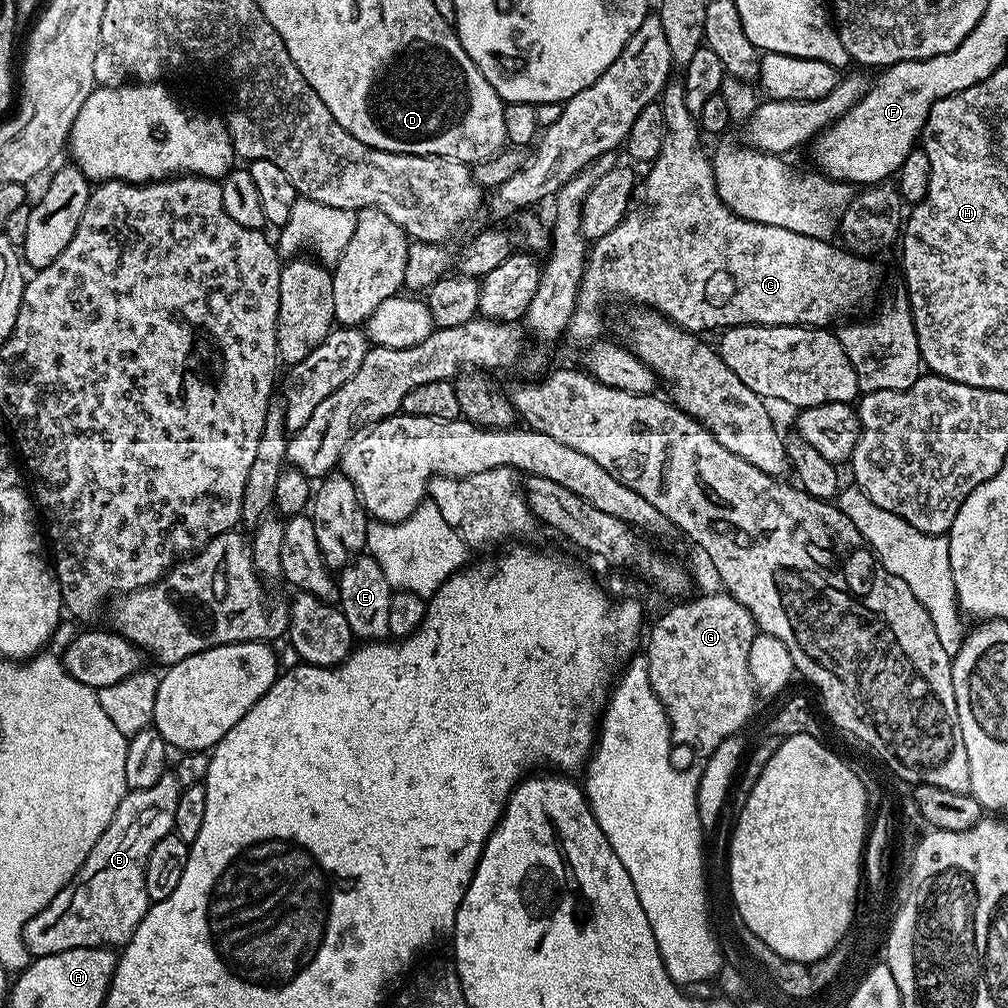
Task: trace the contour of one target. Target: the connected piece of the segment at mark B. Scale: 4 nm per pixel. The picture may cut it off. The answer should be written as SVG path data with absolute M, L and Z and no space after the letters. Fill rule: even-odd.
M166 774L158 778L154 786L133 788L122 798L110 826L106 826L102 838L94 842L94 850L90 850L86 862L80 867L76 877L44 909L34 914L30 922L26 922L24 941L34 958L75 948L102 948L127 944L138 922L142 922L142 918L150 907L144 877L150 850L154 850L154 845L162 838L173 835L174 810L178 810L178 798L181 791L175 775Z

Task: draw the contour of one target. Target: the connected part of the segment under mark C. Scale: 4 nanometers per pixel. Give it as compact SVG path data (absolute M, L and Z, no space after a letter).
M680 78L669 79L667 86L662 93L662 107L666 120L666 138L662 138L662 150L656 156L652 168L648 172L648 177L643 177L642 183L634 193L636 205L629 207L627 214L618 222L610 234L598 238L588 249L588 259L584 261L584 276L580 279L580 292L576 295L576 309L572 312L572 317L568 322L566 336L572 340L584 340L583 342L596 342L601 339L604 332L604 316L600 313L600 307L607 300L612 300L615 296L625 296L628 300L633 300L633 305L643 306L648 310L655 310L660 315L671 320L680 328L685 328L688 332L697 334L708 334L711 328L723 330L742 326L743 324L761 324L762 326L790 326L795 324L801 328L828 328L831 320L839 321L841 318L848 318L855 308L860 308L864 300L868 300L876 292L876 268L871 264L871 259L861 258L843 247L835 248L835 243L819 240L814 237L807 237L804 234L796 234L792 230L786 230L780 226L764 225L762 222L748 221L746 218L738 217L728 208L726 202L719 197L716 189L715 175L712 172L712 162L709 153L704 153L704 148L700 145L702 131L697 117L690 110L686 110L686 94L684 93L684 81Z

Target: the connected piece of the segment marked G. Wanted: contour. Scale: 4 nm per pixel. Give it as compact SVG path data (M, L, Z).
M723 590L712 592L709 596L700 596L697 600L693 598L685 599L683 602L676 602L673 608L668 608L656 620L656 625L652 628L652 633L646 636L646 644L648 640L648 653L646 659L648 661L648 673L650 674L650 686L654 686L654 694L658 694L658 698L662 702L662 706L668 715L668 721L672 727L672 742L673 745L684 748L693 748L696 752L701 752L704 758L707 758L715 750L718 745L726 738L737 735L741 731L739 729L752 716L752 711L755 710L756 698L751 693L751 688L748 685L748 669L750 659L750 642L754 642L754 636L758 629L756 619L750 614L750 610L746 610L746 606L742 606L736 601L733 596L729 596Z

